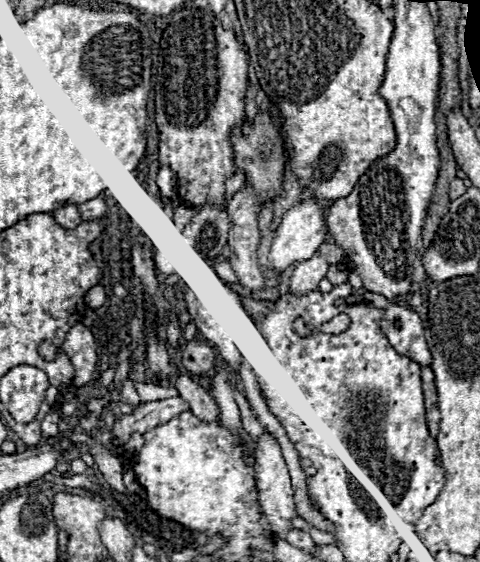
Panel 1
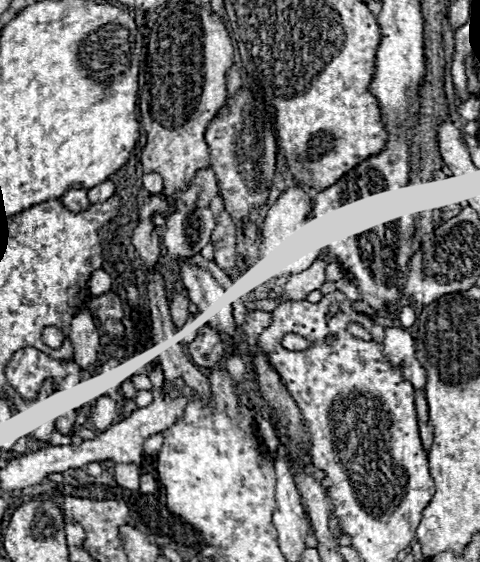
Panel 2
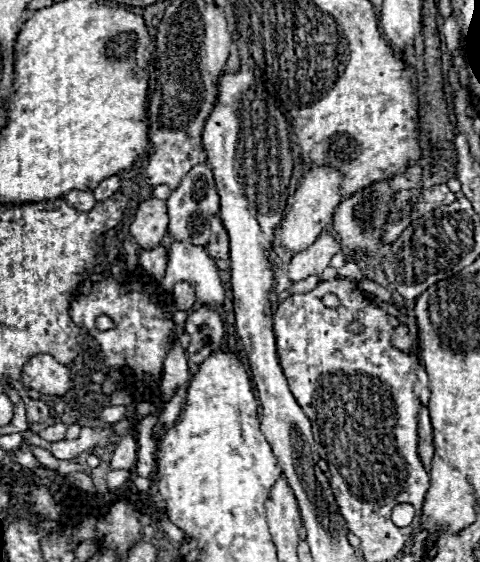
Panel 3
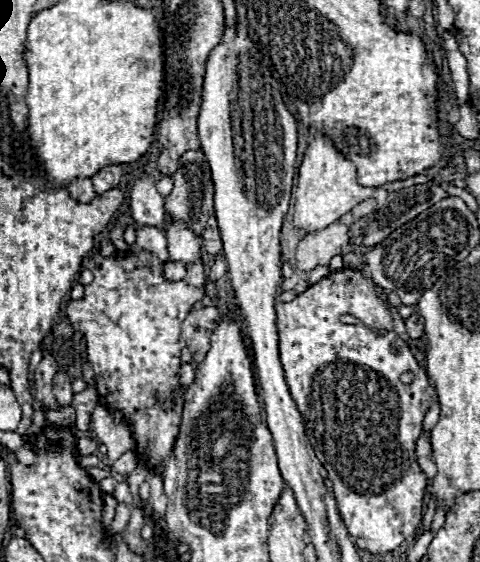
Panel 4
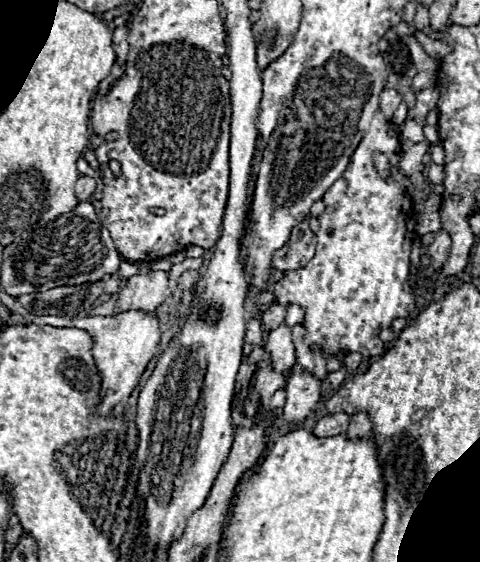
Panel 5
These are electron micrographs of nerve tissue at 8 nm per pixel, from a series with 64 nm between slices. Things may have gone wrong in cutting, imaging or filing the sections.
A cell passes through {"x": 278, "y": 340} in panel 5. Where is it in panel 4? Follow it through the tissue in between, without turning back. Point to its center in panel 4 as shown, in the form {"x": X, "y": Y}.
{"x": 183, "y": 245}

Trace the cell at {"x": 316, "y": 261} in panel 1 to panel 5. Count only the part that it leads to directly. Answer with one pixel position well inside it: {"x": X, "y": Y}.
{"x": 145, "y": 292}

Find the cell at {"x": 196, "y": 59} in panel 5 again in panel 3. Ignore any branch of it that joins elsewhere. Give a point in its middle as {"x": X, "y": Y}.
{"x": 358, "y": 392}

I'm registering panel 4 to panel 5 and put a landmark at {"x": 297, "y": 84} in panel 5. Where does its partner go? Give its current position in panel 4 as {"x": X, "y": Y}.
{"x": 249, "y": 486}

